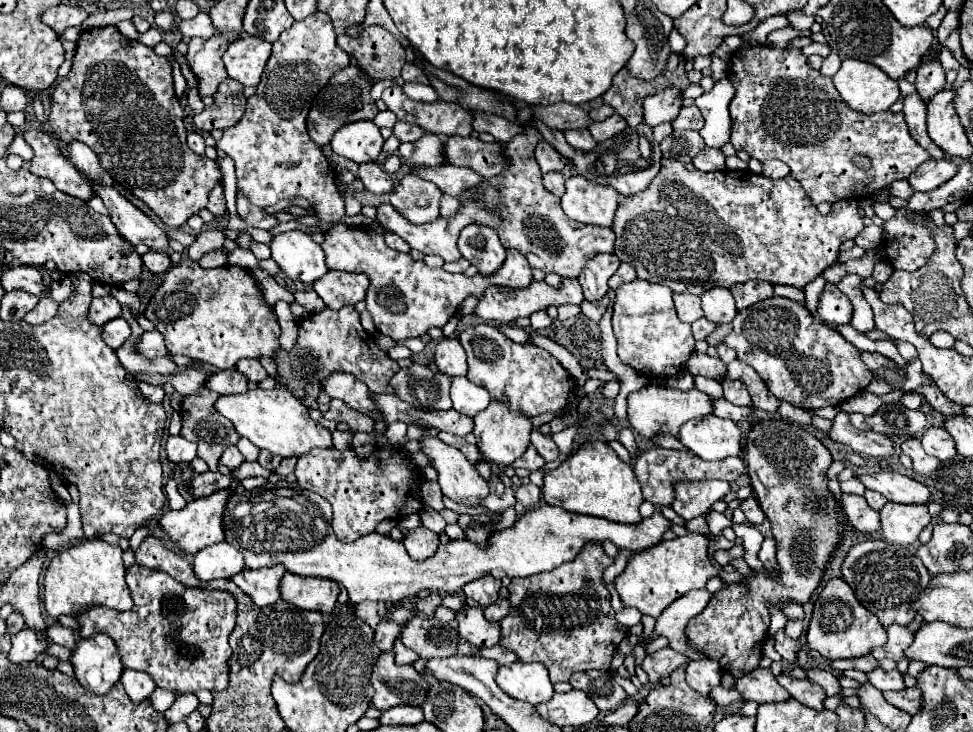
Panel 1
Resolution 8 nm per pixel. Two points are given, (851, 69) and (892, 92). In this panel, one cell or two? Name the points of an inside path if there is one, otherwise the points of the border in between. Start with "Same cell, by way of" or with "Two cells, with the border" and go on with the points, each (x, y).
Same cell, by way of (872, 84)

